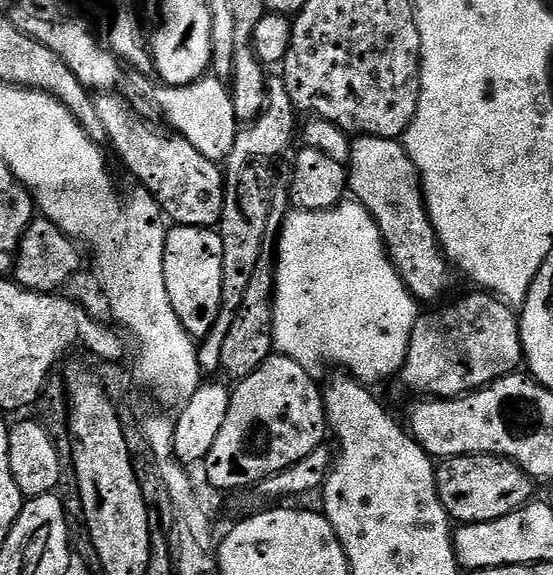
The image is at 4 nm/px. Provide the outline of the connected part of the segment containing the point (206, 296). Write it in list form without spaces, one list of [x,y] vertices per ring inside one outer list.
[[[178,226],[172,227],[173,231],[169,235],[164,235],[163,249],[160,251],[163,256],[163,280],[167,284],[167,296],[171,300],[171,308],[175,308],[175,316],[179,316],[179,324],[183,324],[183,328],[194,338],[200,340],[207,336],[207,332],[211,332],[211,328],[215,328],[215,320],[219,317],[219,308],[221,307],[221,297],[223,296],[223,240],[220,233],[213,228],[195,228],[194,226]]]

